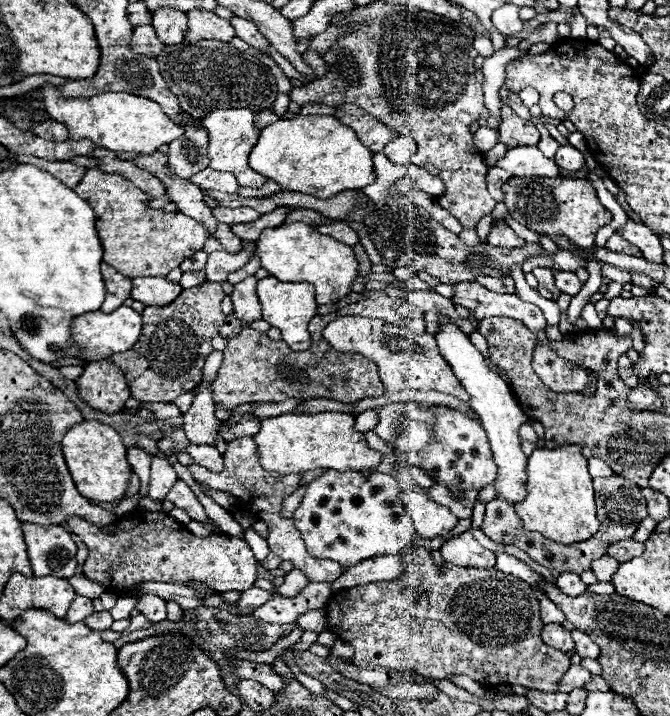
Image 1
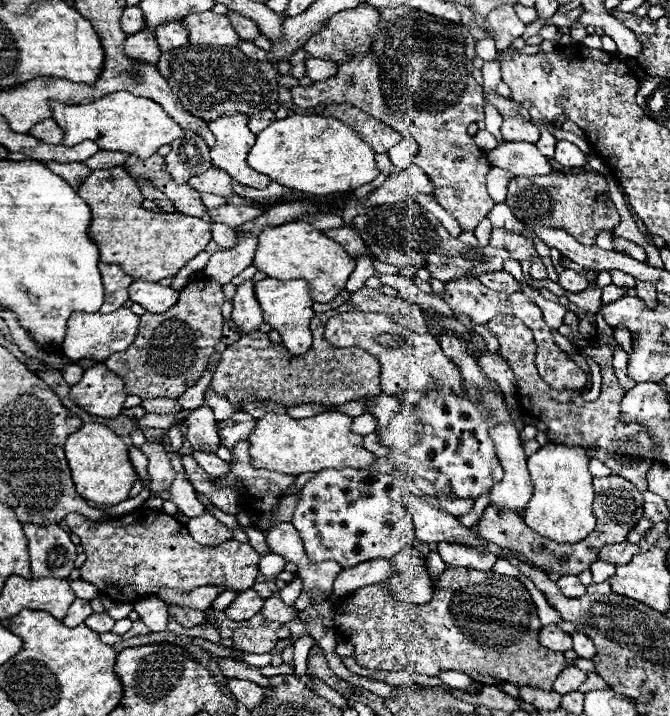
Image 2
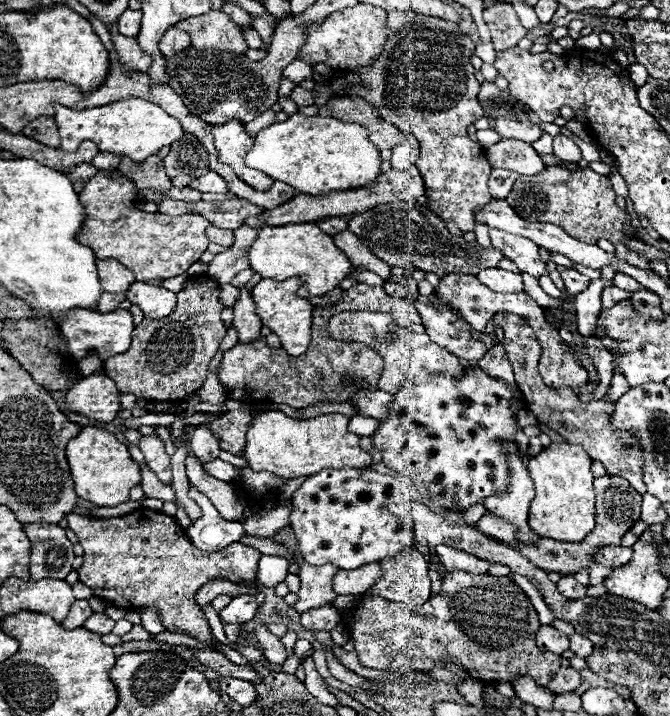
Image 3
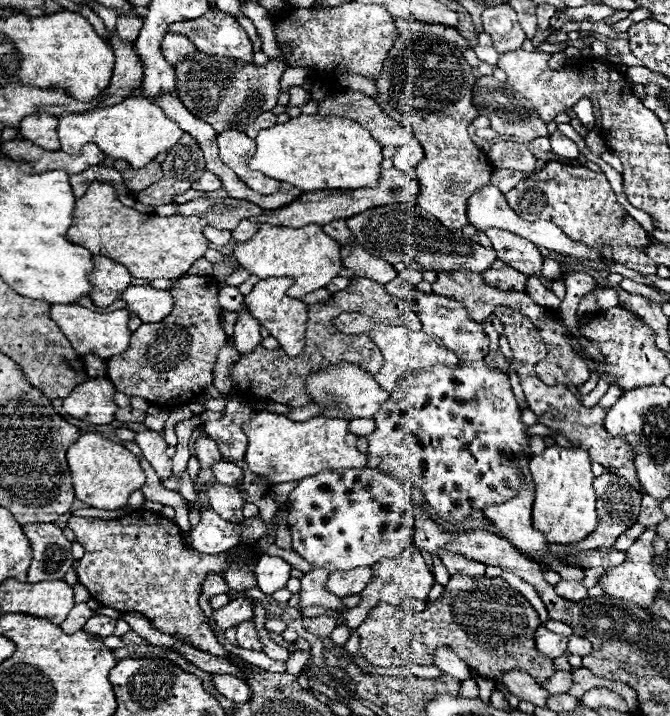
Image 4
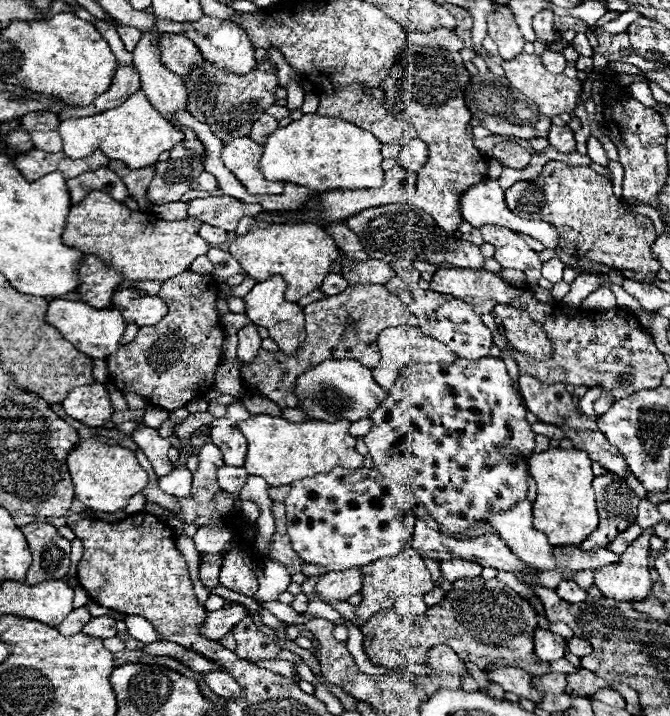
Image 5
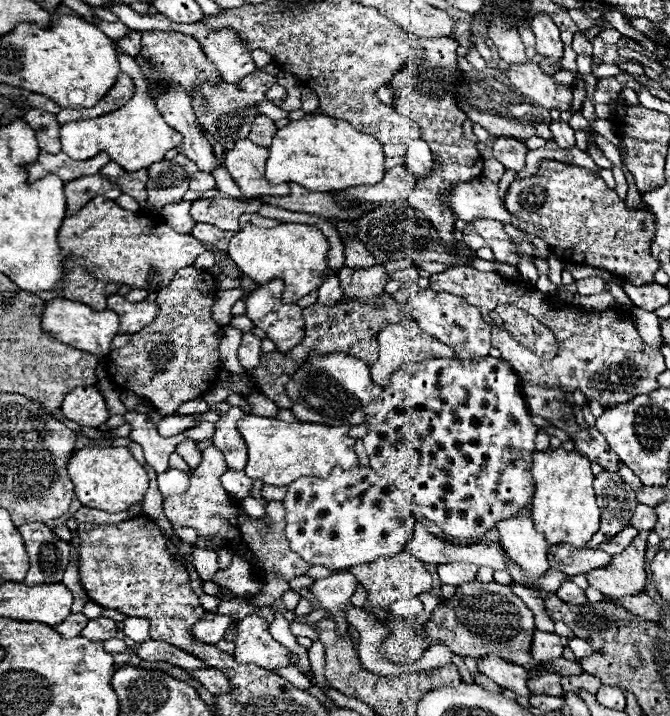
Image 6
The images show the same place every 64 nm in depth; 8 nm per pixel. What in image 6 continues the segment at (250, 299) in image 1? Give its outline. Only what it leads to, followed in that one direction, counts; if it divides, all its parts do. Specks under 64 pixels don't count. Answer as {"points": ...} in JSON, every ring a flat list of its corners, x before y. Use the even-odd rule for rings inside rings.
{"points":[[244,332,242,336,238,360,244,366,244,370,252,370,260,362,260,338,256,338,252,332]]}

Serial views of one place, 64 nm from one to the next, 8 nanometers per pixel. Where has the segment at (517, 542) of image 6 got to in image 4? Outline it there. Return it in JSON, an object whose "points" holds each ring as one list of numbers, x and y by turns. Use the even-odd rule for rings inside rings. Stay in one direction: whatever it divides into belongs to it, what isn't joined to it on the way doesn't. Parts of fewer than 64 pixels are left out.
{"points":[[522,474,520,478,522,478,522,482,520,482,520,488,518,488,518,494,516,494,512,500,508,500,508,502,488,504,488,506,484,508,486,518,488,518,490,522,494,522,494,524,504,532,504,536,506,536,522,554,530,556,534,562,548,562,548,564,550,564,550,570,560,574,562,579,576,580,582,583,584,579,583,569,559,563,557,558,554,558,554,554,550,554,550,550,548,550,548,540,544,538,544,534,540,534,540,532,536,532,536,530,532,528,532,520,530,520,532,514,530,514,530,510,532,510,532,502,534,502,534,492,532,492,530,482,526,482,524,474]]}

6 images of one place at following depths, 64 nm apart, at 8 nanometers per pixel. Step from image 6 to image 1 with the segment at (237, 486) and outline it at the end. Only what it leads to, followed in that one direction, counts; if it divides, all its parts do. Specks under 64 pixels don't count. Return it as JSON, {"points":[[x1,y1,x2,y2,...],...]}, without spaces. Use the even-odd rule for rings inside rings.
{"points":[[188,444,188,446,186,446,186,454,190,454,190,458,192,458,196,464,200,464,200,466,212,470,212,472,220,472,220,470,224,468,222,456,220,456,220,452,216,450,216,446]]}

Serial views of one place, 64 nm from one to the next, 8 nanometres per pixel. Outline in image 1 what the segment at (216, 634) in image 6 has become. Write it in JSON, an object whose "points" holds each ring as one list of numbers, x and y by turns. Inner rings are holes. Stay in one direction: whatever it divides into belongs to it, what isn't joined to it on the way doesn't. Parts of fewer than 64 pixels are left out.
{"points":[[256,586,244,590,242,598,236,602,238,608,240,608,240,614,250,614,258,606,266,604,274,594,276,594,276,590,262,590,262,588,256,588]]}

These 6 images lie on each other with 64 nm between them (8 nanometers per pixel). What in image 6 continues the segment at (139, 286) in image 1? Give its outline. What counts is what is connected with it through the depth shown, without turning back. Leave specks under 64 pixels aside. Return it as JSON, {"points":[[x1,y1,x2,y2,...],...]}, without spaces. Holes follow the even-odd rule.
{"points":[[122,294,108,296,108,310,114,310,120,316,120,332,138,332,144,326,152,324,158,318,156,302,142,300,142,302,128,302]]}

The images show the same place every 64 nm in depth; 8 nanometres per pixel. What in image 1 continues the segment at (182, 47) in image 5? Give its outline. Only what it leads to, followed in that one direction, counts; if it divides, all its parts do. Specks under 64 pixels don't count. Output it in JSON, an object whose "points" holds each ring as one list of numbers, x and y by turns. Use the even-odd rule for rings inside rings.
{"points":[[160,8,154,12,152,26,156,28,158,38,164,44,174,44,174,42,184,42,184,32,186,32,186,12,176,10,176,8]]}

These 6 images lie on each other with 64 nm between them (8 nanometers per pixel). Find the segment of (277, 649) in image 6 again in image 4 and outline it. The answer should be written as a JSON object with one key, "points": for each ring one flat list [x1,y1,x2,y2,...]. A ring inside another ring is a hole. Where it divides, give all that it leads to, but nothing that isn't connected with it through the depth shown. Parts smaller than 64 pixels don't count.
{"points":[[252,620,238,624,236,638,238,638,238,646,242,646,242,648,262,650,262,644,260,644,260,640,258,640,258,634,256,634,256,628,254,628]]}

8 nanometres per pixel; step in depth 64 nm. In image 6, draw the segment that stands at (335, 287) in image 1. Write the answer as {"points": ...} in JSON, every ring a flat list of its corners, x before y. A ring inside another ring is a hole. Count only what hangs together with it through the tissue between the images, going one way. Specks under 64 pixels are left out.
{"points":[[246,224,236,236,230,238,228,256,236,262,242,274,252,278,258,286,282,278,284,280,284,302,298,302,322,284,324,270,328,268,330,244,326,236,314,224,278,224,276,228,258,228]]}

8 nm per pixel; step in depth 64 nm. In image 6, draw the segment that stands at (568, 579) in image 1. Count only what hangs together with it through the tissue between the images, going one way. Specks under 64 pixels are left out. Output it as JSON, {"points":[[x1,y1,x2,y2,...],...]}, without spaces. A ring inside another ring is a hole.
{"points":[[570,580,562,582,562,586,556,590,556,594,558,594,560,600,564,600,564,602,568,602,568,604,586,604,586,602,588,602,584,590,578,588,578,586,576,586,574,582,570,582]]}

